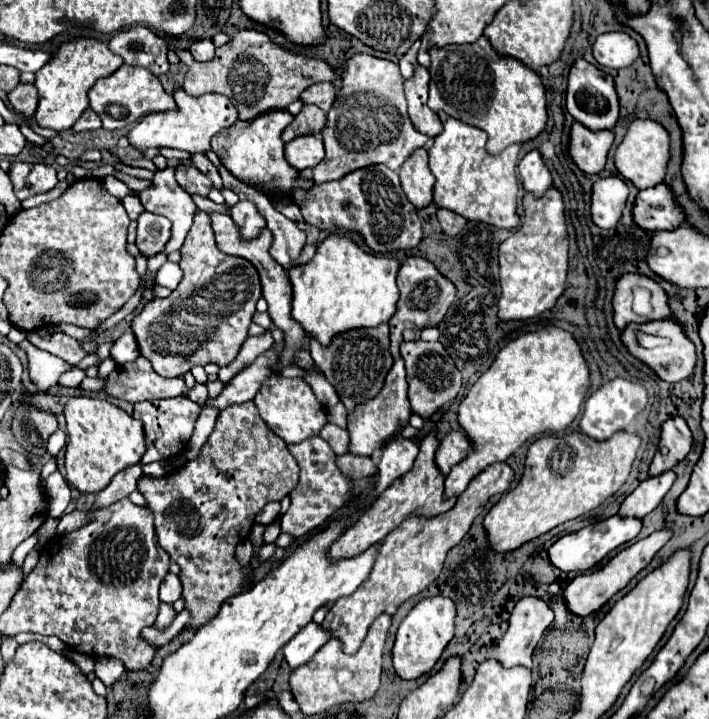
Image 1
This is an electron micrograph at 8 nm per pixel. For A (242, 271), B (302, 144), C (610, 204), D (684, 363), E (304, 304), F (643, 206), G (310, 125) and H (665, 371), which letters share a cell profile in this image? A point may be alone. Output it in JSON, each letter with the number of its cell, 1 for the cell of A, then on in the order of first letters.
{"A":1,"B":2,"C":3,"D":4,"E":5,"F":6,"G":7,"H":4}

